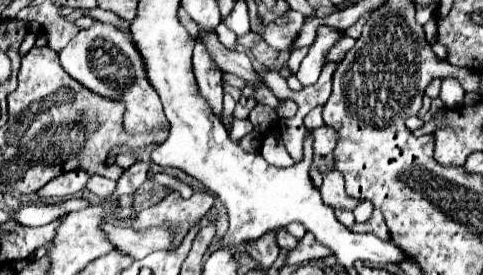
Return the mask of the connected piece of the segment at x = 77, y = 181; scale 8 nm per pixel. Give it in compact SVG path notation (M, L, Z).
M82 169L68 171L68 173L62 173L60 177L56 177L56 179L46 183L37 192L37 195L41 198L58 197L58 199L64 199L66 195L82 191L86 181L88 181L88 173L86 171L82 171Z

